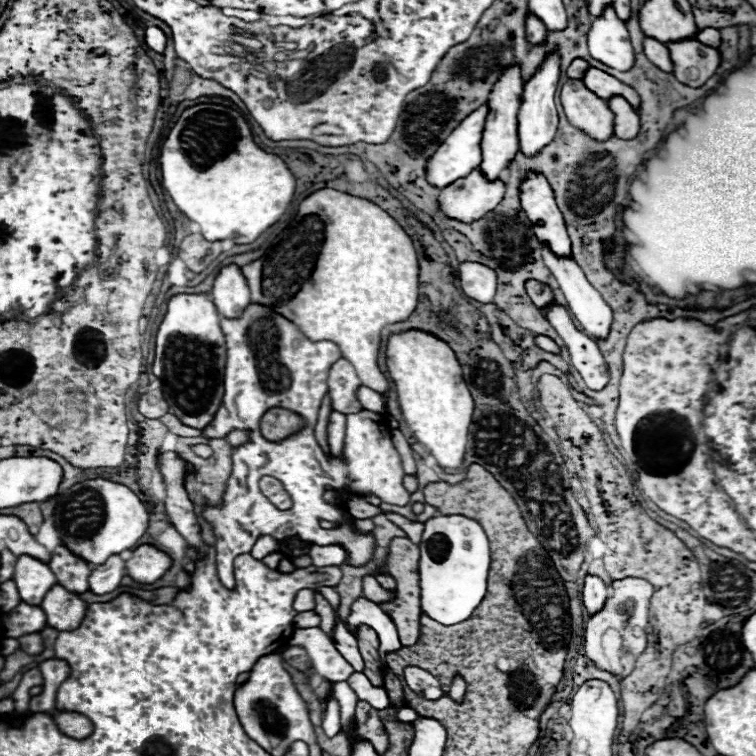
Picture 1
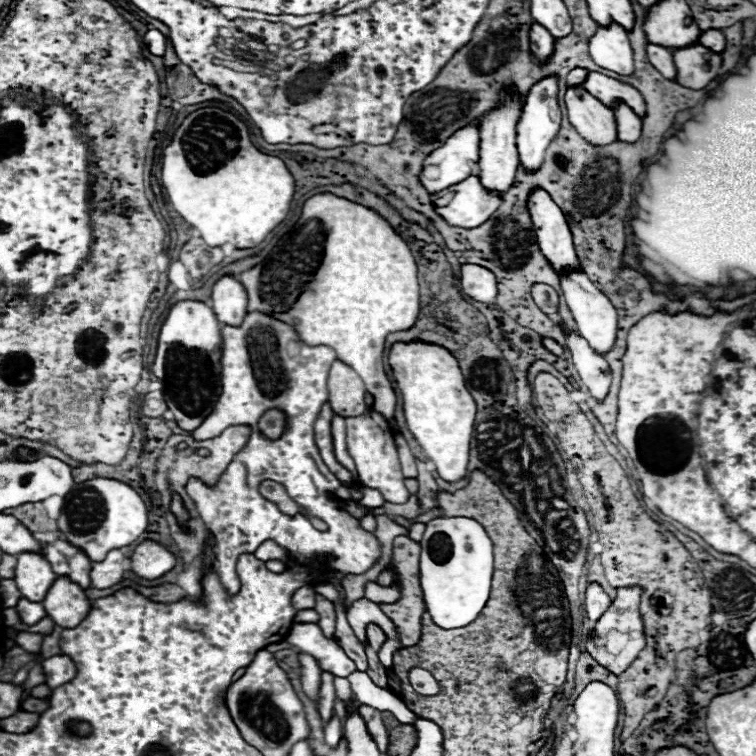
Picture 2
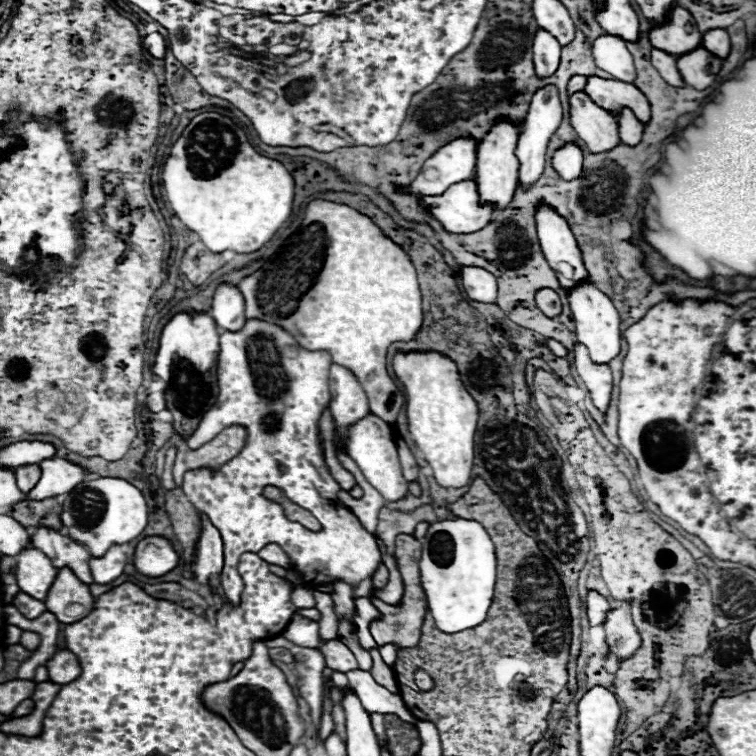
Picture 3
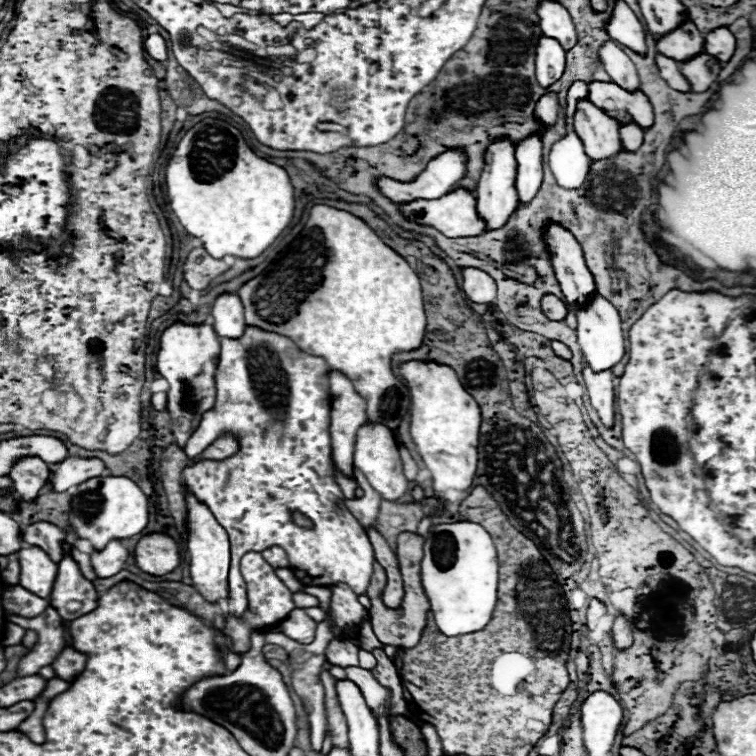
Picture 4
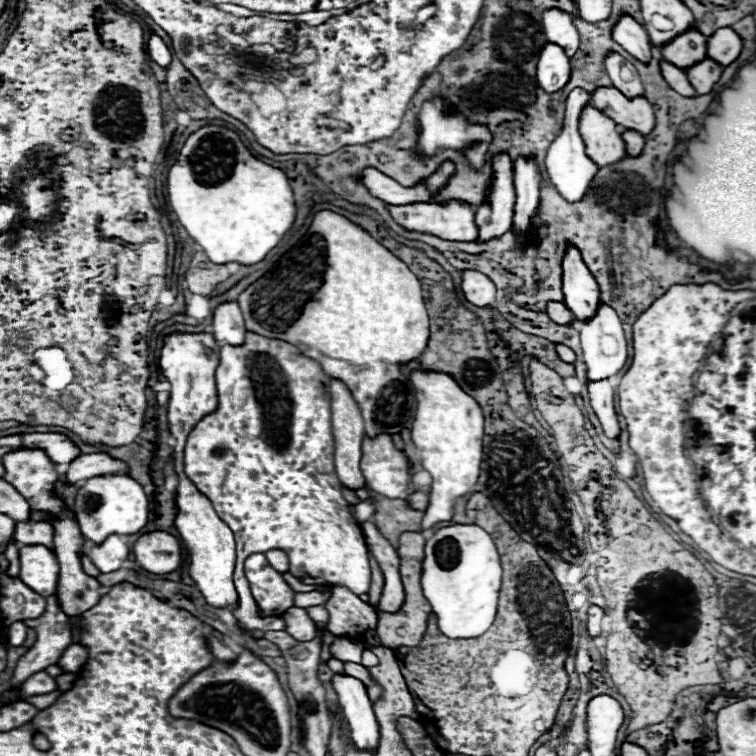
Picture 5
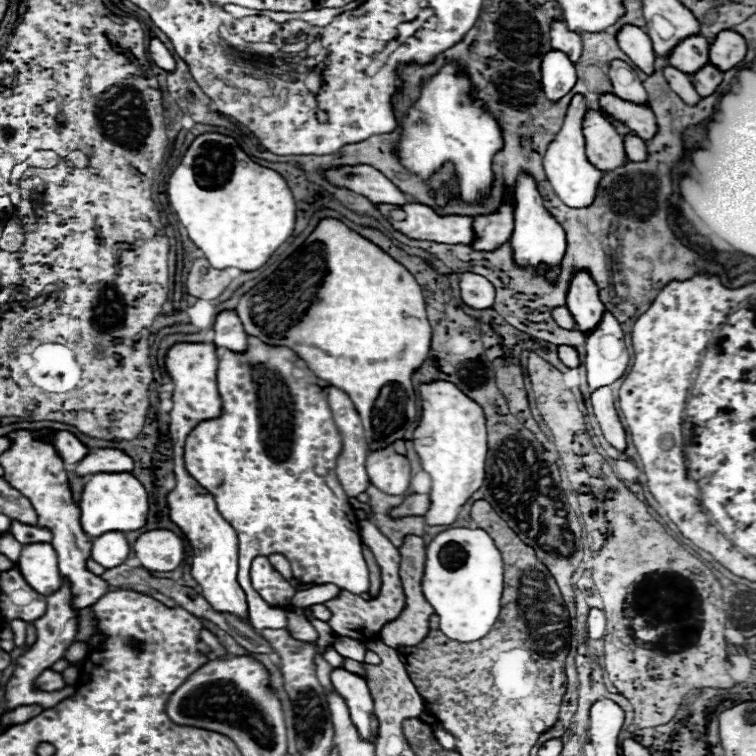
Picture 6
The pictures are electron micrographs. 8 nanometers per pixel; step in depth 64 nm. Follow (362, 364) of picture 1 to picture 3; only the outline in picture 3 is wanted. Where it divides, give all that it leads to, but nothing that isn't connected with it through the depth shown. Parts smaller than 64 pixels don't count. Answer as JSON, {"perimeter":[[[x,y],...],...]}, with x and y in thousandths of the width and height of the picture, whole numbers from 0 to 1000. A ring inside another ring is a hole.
{"perimeter":[[[418,262],[418,265],[413,265],[405,272],[405,280],[402,280],[402,291],[397,296],[397,304],[392,304],[376,320],[376,325],[365,333],[365,339],[360,339],[352,347],[352,352],[347,352],[344,357],[339,357],[331,365],[323,365],[315,378],[317,378],[317,386],[323,389],[323,397],[325,397],[325,421],[344,421],[344,423],[354,423],[360,429],[373,431],[405,463],[434,463],[439,468],[439,476],[444,481],[458,484],[466,495],[471,495],[471,500],[481,511],[481,519],[484,519],[484,524],[489,529],[489,545],[497,548],[500,553],[505,553],[508,558],[524,558],[524,550],[526,550],[529,540],[537,534],[537,529],[534,529],[532,516],[521,508],[521,503],[511,492],[511,466],[513,466],[513,458],[521,450],[542,450],[556,437],[558,421],[561,421],[558,418],[558,389],[556,389],[556,378],[553,378],[553,368],[550,368],[550,354],[548,354],[545,344],[540,341],[540,336],[534,333],[532,325],[521,323],[513,312],[505,310],[505,304],[500,302],[500,296],[495,291],[489,291],[484,283],[476,283],[474,278],[468,278],[468,275],[458,272],[458,270],[444,270],[444,267],[434,267],[434,265]]]}

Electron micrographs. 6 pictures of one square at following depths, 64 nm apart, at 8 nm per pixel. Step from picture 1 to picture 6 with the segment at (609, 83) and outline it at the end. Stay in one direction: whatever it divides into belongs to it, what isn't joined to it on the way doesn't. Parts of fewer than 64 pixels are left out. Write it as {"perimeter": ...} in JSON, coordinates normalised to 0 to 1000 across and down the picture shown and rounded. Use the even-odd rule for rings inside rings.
{"perimeter":[[[796,124],[794,140],[802,151],[807,151],[815,159],[820,159],[823,164],[828,164],[849,185],[860,185],[870,172],[870,164],[868,164],[868,156],[865,156],[865,148],[860,146],[860,140],[825,135],[815,124]]]}

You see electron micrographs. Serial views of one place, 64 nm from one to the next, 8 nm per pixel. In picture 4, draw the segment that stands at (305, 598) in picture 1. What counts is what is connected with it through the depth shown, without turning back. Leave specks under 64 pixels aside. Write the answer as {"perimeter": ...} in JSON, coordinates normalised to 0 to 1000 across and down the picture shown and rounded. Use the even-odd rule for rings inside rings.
{"perimeter":[[[389,783],[386,788],[392,804],[413,804],[413,802],[421,802],[421,794],[405,783]]]}

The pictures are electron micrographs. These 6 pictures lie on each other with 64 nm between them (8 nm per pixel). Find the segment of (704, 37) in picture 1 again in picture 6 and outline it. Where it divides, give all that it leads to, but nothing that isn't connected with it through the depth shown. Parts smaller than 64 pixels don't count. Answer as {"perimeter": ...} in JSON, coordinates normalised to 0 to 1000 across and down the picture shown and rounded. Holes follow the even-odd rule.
{"perimeter":[[[955,40],[939,58],[939,82],[955,95],[971,90],[987,74],[987,53],[971,40]]]}

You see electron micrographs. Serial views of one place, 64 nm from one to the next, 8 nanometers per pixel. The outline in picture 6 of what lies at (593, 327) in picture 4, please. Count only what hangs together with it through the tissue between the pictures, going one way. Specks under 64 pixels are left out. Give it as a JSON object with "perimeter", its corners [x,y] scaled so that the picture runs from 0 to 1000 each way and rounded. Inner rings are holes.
{"perimeter":[[[810,413],[796,415],[796,426],[775,442],[775,476],[778,511],[788,516],[794,511],[815,505],[831,487],[833,468],[825,455],[825,439]]]}

